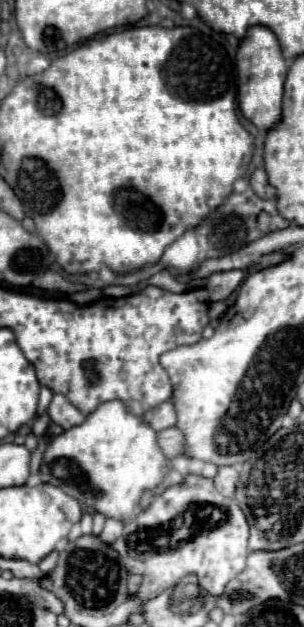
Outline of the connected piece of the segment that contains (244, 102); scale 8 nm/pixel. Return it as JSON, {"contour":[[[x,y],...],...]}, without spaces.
{"contour":[[[251,26],[247,38],[237,50],[237,74],[239,74],[239,110],[259,130],[269,132],[281,122],[281,98],[287,78],[287,62],[281,54],[275,34],[265,26]]]}

